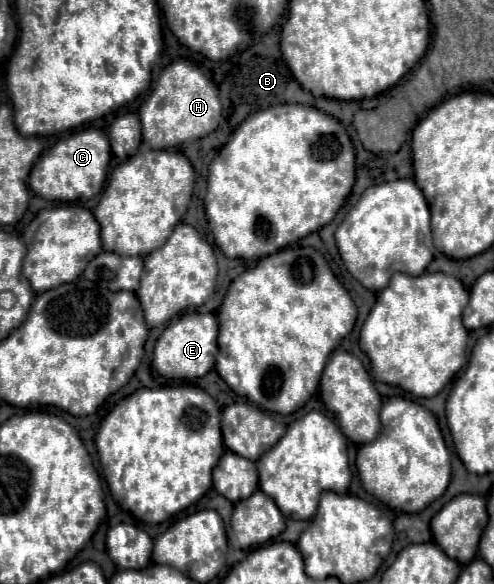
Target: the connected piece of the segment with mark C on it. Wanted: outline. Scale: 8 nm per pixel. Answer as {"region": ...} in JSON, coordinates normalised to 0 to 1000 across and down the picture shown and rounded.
{"region":[[[164,223],[119,240],[103,257],[95,257],[59,298],[59,322],[91,342],[152,346],[160,339],[188,339],[204,329],[217,301],[217,284],[225,274],[225,250],[209,226]]]}

